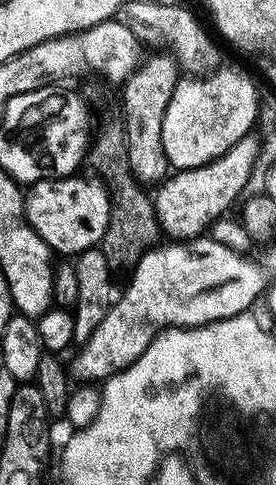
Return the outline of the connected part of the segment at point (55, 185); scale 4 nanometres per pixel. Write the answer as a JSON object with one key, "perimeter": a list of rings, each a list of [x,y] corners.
{"perimeter":[[[89,177],[89,180],[77,178],[41,179],[24,192],[26,223],[33,226],[37,236],[47,244],[50,251],[61,257],[76,257],[98,246],[109,220],[109,194],[105,192],[105,184],[93,177]]]}

